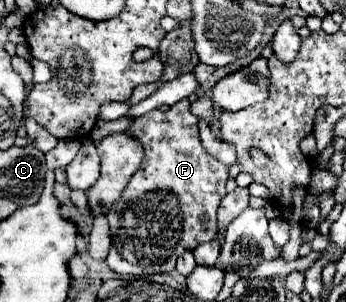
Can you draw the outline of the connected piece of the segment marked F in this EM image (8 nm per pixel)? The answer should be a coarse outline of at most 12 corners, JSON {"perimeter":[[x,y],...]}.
{"perimeter":[[188,100],[134,120],[146,156],[106,214],[114,272],[216,238],[228,166]]}

